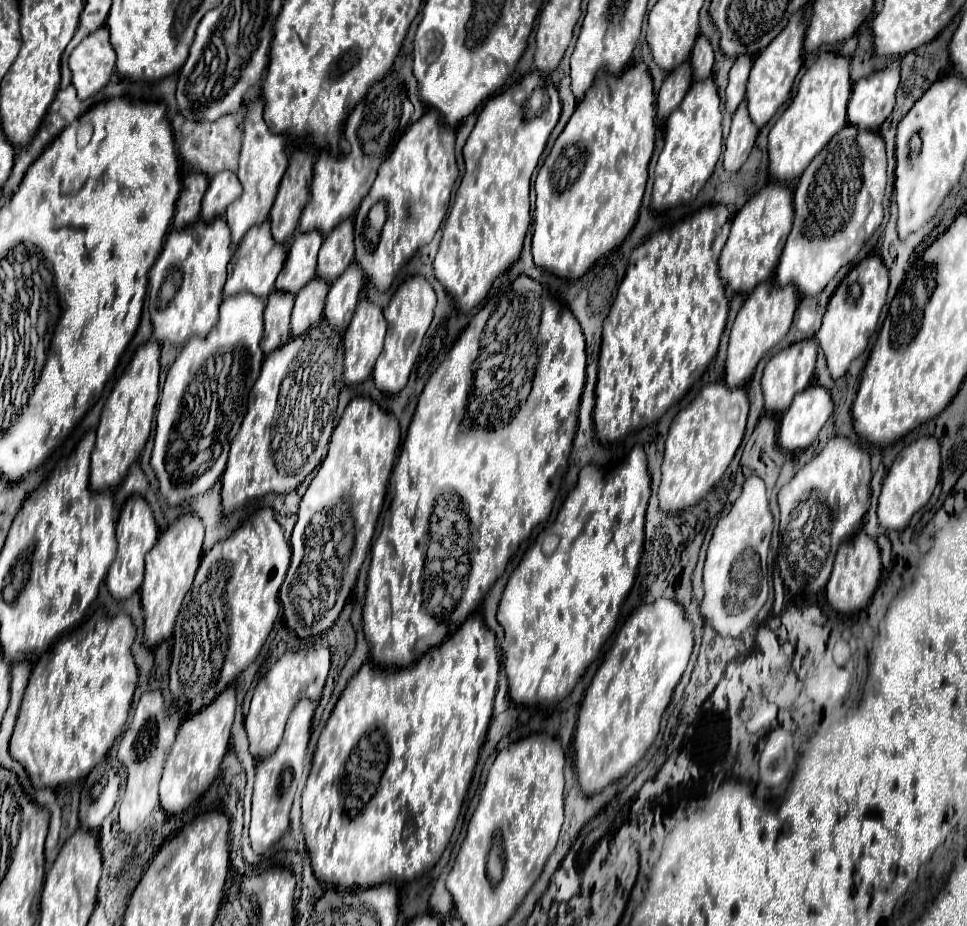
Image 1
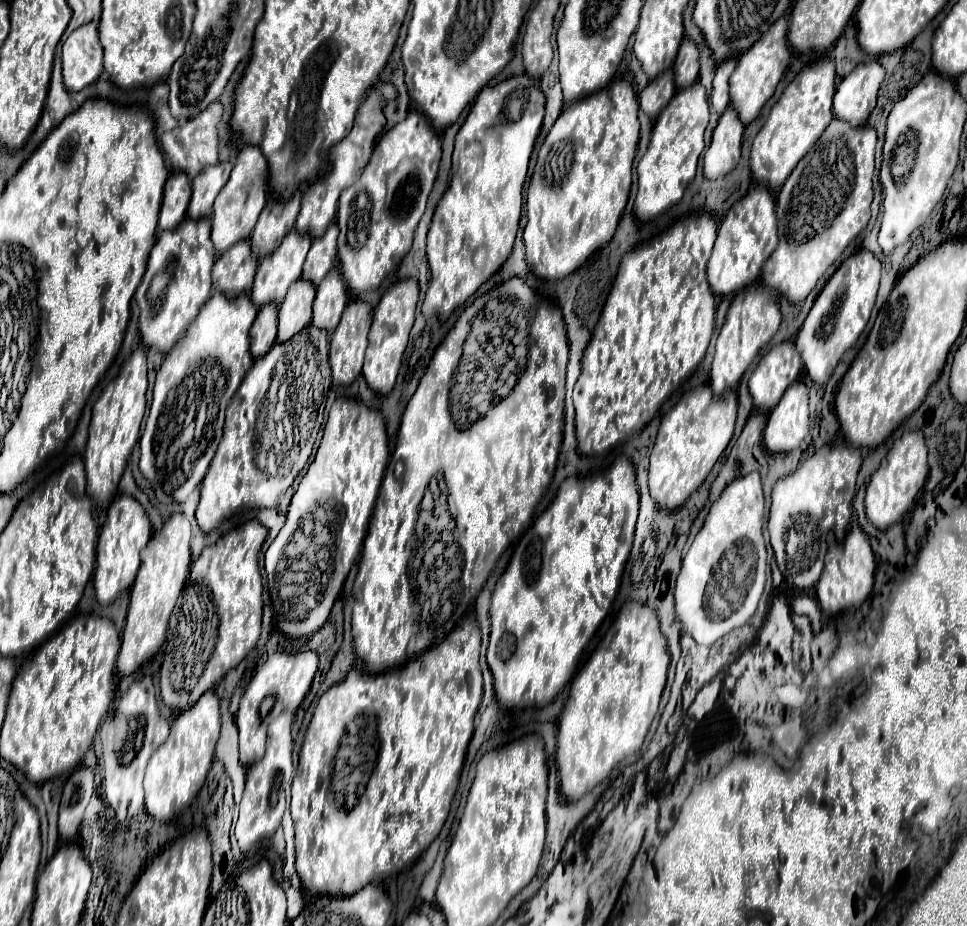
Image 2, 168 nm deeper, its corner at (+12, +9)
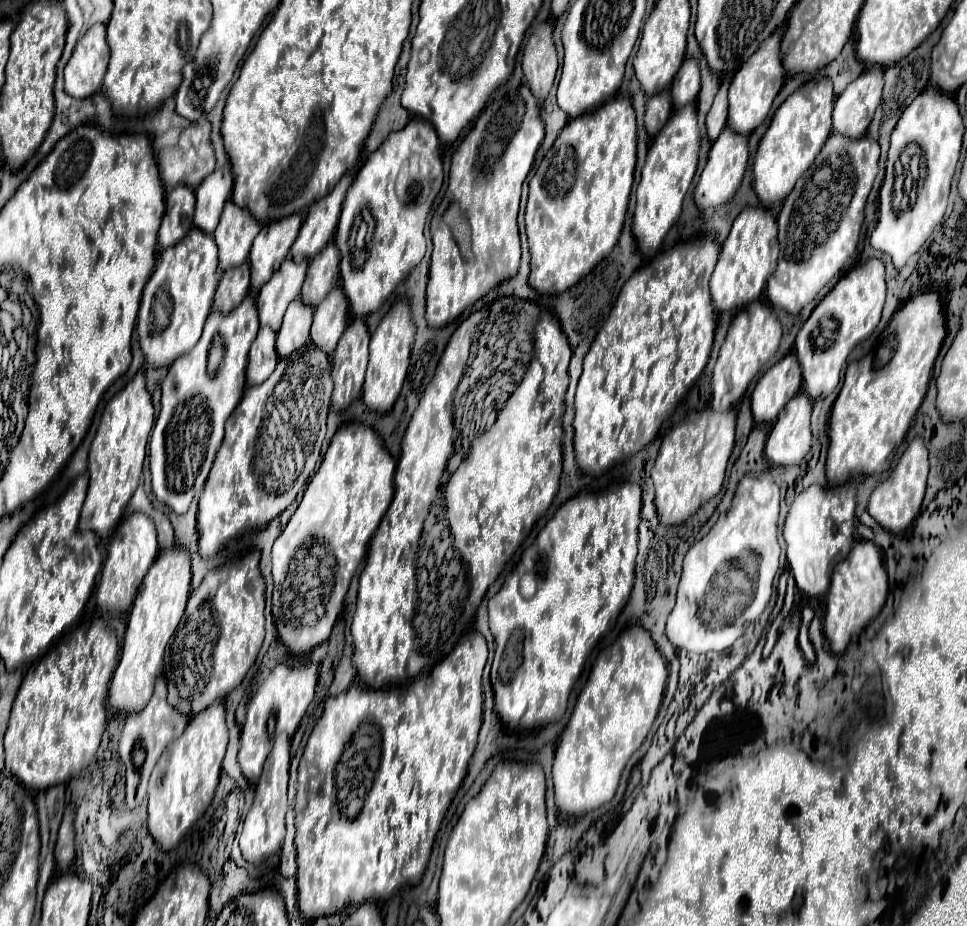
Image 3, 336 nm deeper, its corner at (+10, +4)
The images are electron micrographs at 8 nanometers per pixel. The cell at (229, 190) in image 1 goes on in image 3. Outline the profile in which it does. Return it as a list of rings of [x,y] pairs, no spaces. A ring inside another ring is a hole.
[[[230,166],[214,170],[196,190],[196,214],[194,226],[204,234],[212,234],[218,226],[220,212],[224,202],[228,200],[234,186],[234,176]]]

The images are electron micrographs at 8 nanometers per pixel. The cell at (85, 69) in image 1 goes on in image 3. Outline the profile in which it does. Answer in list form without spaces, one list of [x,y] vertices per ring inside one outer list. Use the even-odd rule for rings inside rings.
[[[94,24],[74,46],[74,54],[64,68],[64,90],[72,98],[88,98],[100,86],[108,68],[108,44],[106,44],[106,24]]]

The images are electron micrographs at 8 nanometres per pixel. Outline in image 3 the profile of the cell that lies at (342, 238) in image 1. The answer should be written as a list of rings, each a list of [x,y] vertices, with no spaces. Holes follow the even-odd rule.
[[[332,240],[330,246],[326,246],[326,250],[322,250],[322,254],[318,254],[318,258],[314,258],[308,266],[306,282],[300,294],[304,304],[318,306],[318,302],[322,302],[322,298],[326,298],[326,294],[338,284],[338,262],[340,254]]]

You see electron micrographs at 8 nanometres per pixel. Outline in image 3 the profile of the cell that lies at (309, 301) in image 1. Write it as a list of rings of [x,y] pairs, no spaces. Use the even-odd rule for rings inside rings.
[[[296,298],[288,306],[282,328],[278,330],[278,340],[276,340],[276,350],[278,350],[280,358],[290,356],[294,350],[308,344],[312,312],[314,312],[314,308],[306,306],[300,298]]]

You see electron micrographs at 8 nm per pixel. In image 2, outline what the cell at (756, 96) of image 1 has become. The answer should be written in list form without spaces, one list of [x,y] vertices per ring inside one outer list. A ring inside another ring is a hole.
[[[780,17],[772,25],[772,29],[768,29],[768,33],[764,33],[764,37],[756,41],[756,45],[752,45],[752,49],[748,49],[748,53],[744,53],[738,59],[738,65],[730,77],[730,105],[736,109],[744,125],[748,125],[758,117],[760,109],[774,95],[776,85],[788,67],[790,47],[786,41],[786,31],[788,31],[788,21],[786,17]]]

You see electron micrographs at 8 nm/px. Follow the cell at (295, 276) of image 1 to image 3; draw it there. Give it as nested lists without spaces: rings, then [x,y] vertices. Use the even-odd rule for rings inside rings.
[[[286,258],[278,272],[260,288],[256,306],[260,314],[260,326],[270,326],[278,330],[282,324],[282,316],[286,306],[300,296],[300,288],[306,278],[308,262],[294,262],[294,258]]]

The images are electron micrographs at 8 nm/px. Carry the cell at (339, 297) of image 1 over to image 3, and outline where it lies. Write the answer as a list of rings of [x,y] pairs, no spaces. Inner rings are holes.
[[[338,284],[316,306],[314,322],[312,322],[312,330],[310,330],[310,340],[320,350],[330,354],[336,348],[346,326],[348,326],[348,306],[346,306],[346,298],[342,298],[342,286]]]

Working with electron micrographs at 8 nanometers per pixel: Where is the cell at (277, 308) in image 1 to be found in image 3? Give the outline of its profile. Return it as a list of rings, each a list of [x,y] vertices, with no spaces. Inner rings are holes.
[[[260,328],[258,338],[254,340],[254,346],[250,346],[250,360],[246,370],[246,384],[258,384],[264,382],[278,364],[278,352],[276,352],[276,332],[270,328]]]

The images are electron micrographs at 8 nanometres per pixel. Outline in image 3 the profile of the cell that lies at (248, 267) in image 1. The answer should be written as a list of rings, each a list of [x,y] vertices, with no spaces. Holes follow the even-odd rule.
[[[244,262],[242,266],[236,266],[234,270],[226,270],[222,274],[216,296],[214,296],[214,308],[222,314],[228,314],[242,302],[250,292],[250,264]]]

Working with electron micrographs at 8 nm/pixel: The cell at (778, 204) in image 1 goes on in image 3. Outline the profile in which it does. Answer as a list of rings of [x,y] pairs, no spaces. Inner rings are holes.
[[[764,206],[744,208],[732,224],[728,238],[722,244],[718,264],[710,278],[710,294],[718,312],[736,312],[760,298],[768,276],[776,270],[778,260],[778,226],[774,214]]]

